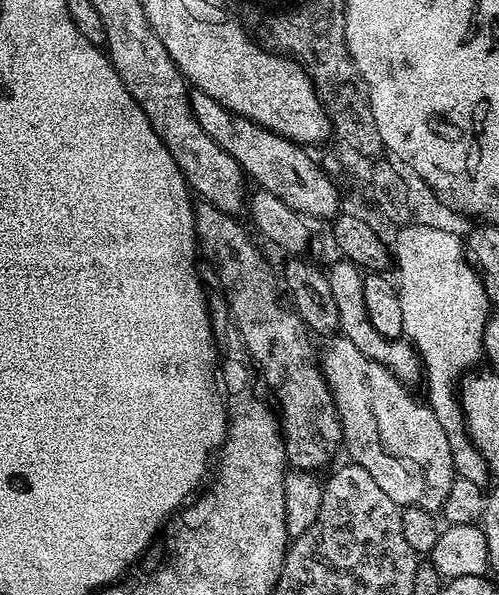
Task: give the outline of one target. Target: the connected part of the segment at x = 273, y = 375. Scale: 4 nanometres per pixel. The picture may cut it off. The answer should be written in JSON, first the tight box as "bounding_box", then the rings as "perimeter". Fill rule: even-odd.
{"bounding_box":[193,202,343,470],"perimeter":[[[201,202],[194,207],[193,213],[195,214],[195,234],[197,235],[197,247],[199,249],[200,255],[203,257],[204,263],[205,260],[207,263],[213,267],[213,272],[217,275],[217,280],[221,283],[221,292],[225,295],[225,304],[229,307],[229,313],[227,313],[228,319],[231,323],[237,327],[238,337],[247,353],[248,359],[252,361],[255,365],[256,371],[259,373],[259,380],[266,384],[269,387],[269,392],[273,395],[272,403],[275,405],[275,411],[279,417],[279,427],[281,429],[281,439],[285,441],[285,459],[288,461],[293,468],[304,468],[306,470],[318,470],[324,464],[332,465],[334,463],[333,455],[336,454],[337,448],[342,447],[343,441],[341,438],[341,419],[337,413],[337,407],[333,401],[333,395],[331,390],[327,386],[325,381],[325,376],[321,373],[321,365],[319,363],[318,357],[315,355],[315,348],[313,352],[313,343],[315,343],[314,337],[311,335],[310,330],[302,320],[297,316],[297,313],[293,311],[292,307],[286,306],[283,303],[281,305],[281,300],[277,297],[277,288],[279,292],[279,280],[273,277],[273,268],[271,265],[265,261],[265,256],[260,252],[259,249],[253,245],[253,240],[251,237],[245,233],[245,228],[243,225],[237,221],[238,217],[236,215],[224,212],[219,210],[213,204],[208,202]]]}

